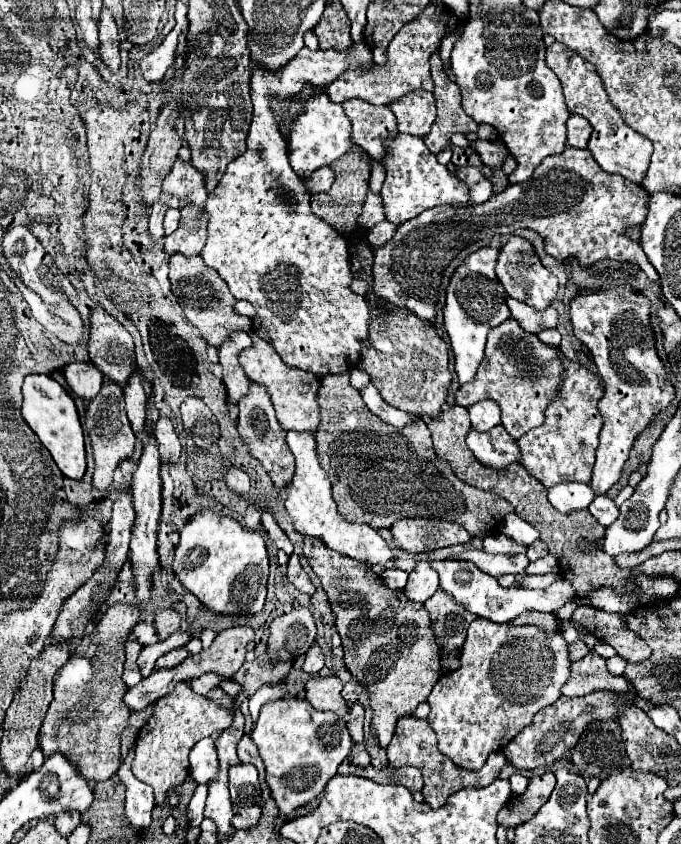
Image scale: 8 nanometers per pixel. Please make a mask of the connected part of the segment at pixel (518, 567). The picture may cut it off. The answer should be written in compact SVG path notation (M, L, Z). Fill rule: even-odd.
M463 550L455 556L457 560L469 560L479 570L499 578L503 574L523 574L529 560L525 554L487 554L483 550Z

